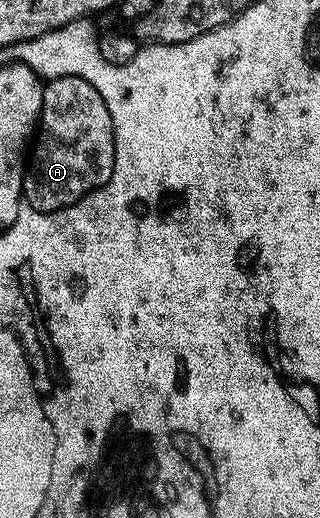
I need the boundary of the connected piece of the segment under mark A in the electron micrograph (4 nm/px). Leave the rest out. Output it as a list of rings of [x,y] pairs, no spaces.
[[[58,75],[44,83],[44,96],[38,130],[34,135],[36,148],[31,148],[30,158],[24,169],[24,190],[22,199],[34,211],[61,211],[96,191],[106,181],[110,181],[110,173],[114,169],[114,129],[110,109],[106,109],[106,101],[98,97],[98,89],[86,81],[73,75]]]

